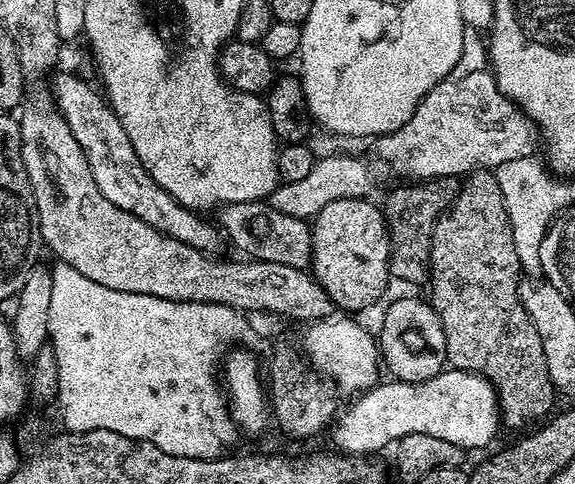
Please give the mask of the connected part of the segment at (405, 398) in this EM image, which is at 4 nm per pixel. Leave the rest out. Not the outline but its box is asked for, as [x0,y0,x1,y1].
[332,368,500,456]

